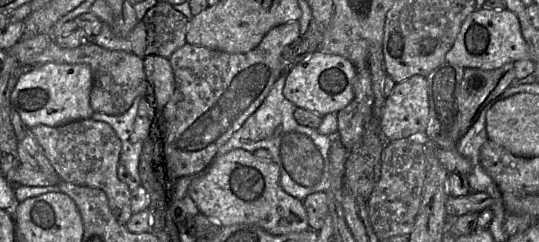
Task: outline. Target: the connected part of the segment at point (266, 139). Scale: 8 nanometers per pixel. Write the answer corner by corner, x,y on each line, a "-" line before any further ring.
282,73
261,106
219,149
218,156
233,149
243,149
252,153
258,149
268,150
273,162
279,167
282,189
303,202
308,195
326,192
330,186
329,149
332,137
297,123
294,118
297,107
283,94
286,78
287,73

